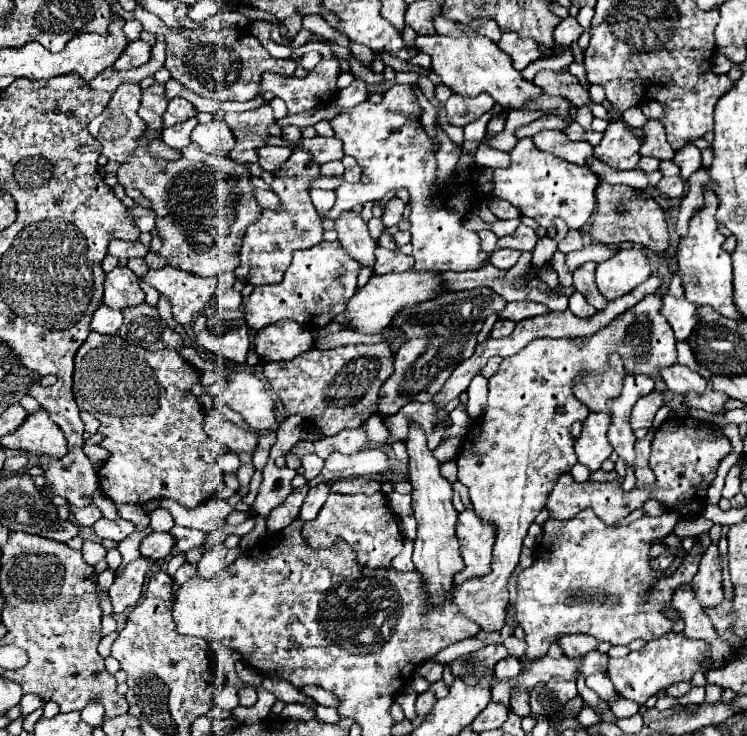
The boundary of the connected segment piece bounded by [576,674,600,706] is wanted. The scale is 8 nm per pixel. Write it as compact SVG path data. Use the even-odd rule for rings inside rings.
M577 674L576 685L578 694L583 698L583 700L589 705L598 705L600 698L599 696L591 689L589 689L585 683L585 677L581 674Z

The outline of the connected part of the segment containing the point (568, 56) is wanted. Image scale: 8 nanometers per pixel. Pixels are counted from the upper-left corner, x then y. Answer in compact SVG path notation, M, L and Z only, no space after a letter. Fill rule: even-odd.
M567 46L564 48L561 56L553 56L551 58L539 59L525 69L529 69L529 81L532 81L536 73L541 69L552 69L559 71L562 69L567 69L569 65L573 62L574 57L572 53L572 48Z

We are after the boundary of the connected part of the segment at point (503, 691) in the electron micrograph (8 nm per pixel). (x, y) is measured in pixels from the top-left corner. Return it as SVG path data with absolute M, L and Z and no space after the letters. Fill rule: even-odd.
M495 681L495 687L491 689L491 695L493 695L493 701L499 701L499 703L505 703L509 707L509 699L511 699L511 681Z

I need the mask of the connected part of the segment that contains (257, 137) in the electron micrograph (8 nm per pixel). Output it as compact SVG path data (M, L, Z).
M263 105L255 111L245 113L225 113L223 121L233 131L237 143L229 153L229 159L237 163L255 163L257 161L257 147L267 145L269 133L267 127L275 121L273 109Z

